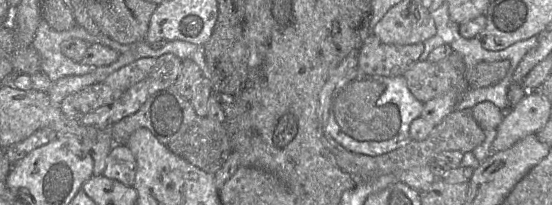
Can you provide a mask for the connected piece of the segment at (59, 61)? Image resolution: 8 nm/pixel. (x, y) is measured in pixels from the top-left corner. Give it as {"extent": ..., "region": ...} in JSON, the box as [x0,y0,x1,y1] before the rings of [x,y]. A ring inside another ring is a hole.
{"extent":[32,19,126,82],"region":[[[41,19],[32,46],[41,58],[41,71],[54,82],[62,77],[85,75],[93,70],[92,66],[74,62],[61,52],[61,43],[70,38],[79,38],[88,44],[100,43],[119,52],[126,52],[125,47],[105,35],[93,36],[82,26],[75,25],[67,31],[56,31]]]}

